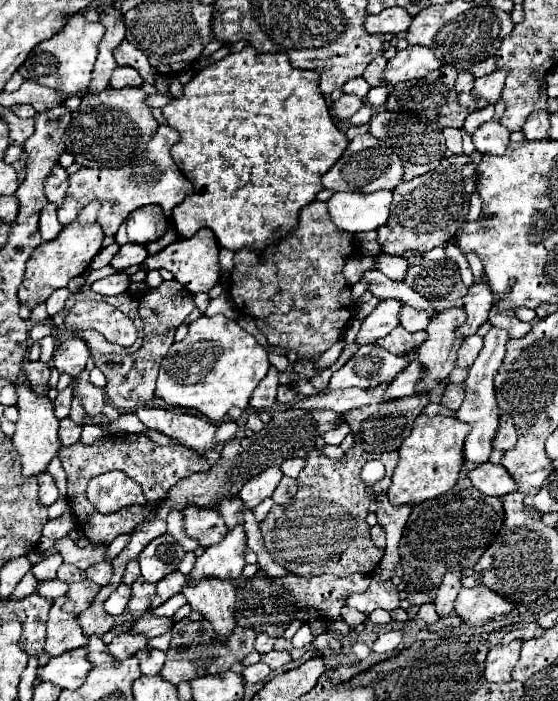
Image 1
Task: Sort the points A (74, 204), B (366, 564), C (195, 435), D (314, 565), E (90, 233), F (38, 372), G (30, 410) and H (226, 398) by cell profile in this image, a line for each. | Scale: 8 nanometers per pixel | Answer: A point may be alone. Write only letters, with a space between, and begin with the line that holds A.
A
B D
C
E
F
G
H

